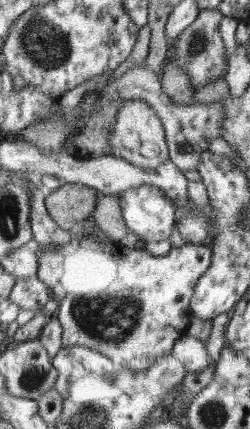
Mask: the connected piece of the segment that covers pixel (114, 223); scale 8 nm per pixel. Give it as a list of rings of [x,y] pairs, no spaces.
[[[109,194],[97,201],[93,213],[97,227],[113,242],[120,242],[131,249],[144,249],[145,241],[127,229],[119,200],[119,195]]]

